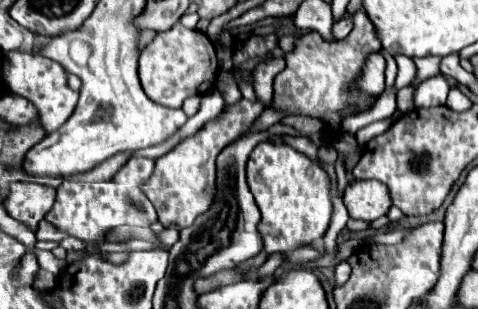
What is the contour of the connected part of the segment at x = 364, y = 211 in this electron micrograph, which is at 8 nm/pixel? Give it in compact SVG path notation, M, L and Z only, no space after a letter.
M354 180L344 192L344 204L352 218L372 222L388 214L392 198L388 188L378 180Z

